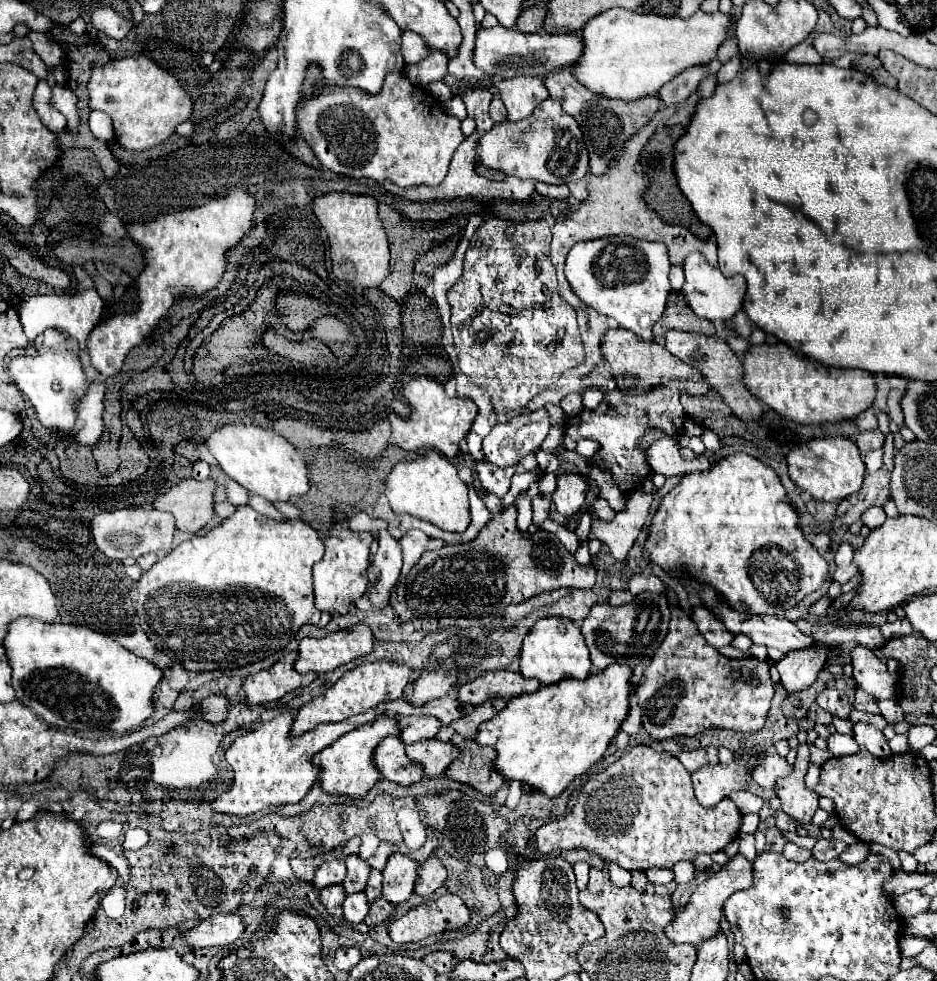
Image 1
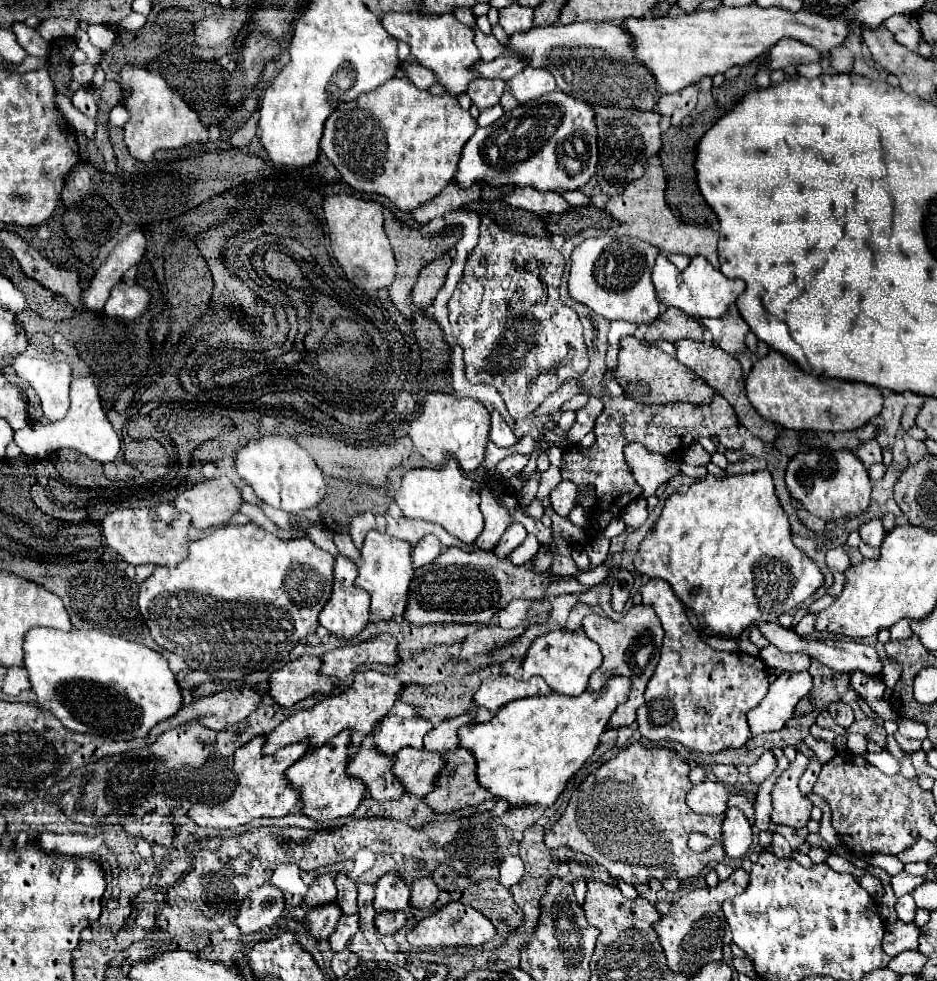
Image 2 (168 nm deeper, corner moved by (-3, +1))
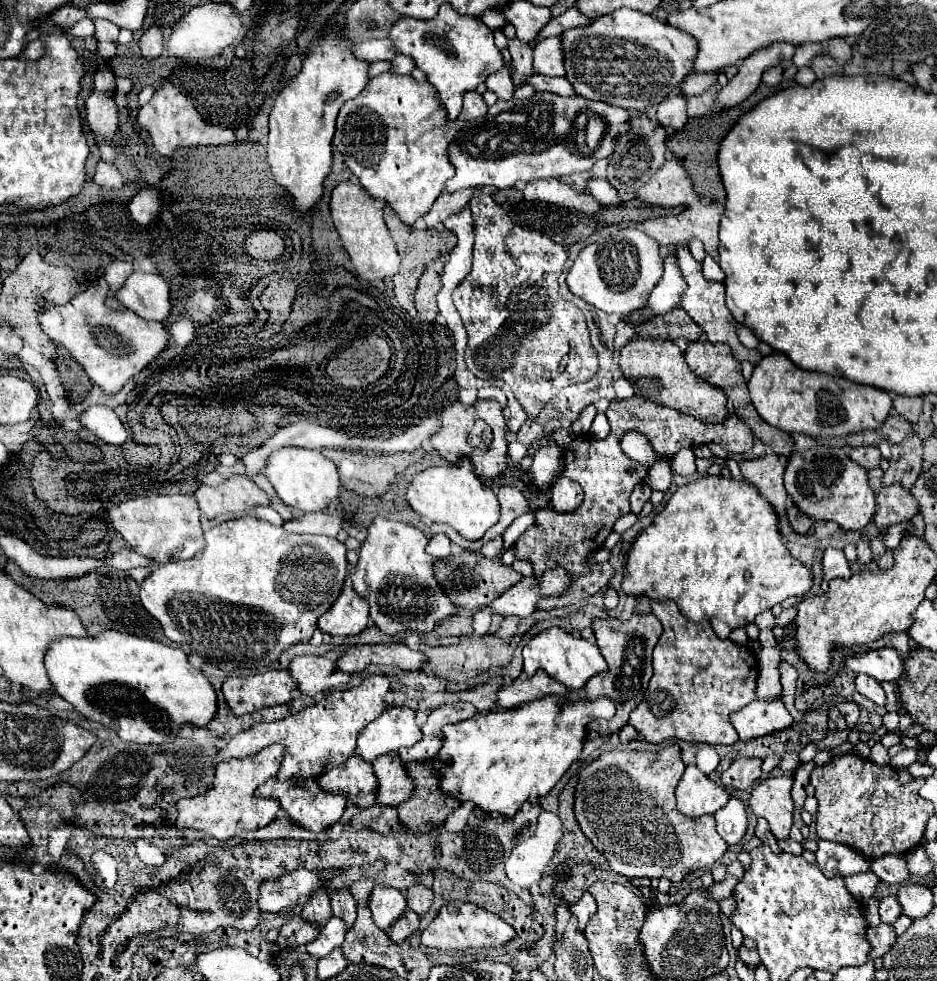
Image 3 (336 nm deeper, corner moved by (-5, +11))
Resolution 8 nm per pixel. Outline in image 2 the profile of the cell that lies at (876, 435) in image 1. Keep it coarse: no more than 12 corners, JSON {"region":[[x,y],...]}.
{"region":[[875,439],[861,443],[857,457],[865,467],[883,461],[881,445]]}

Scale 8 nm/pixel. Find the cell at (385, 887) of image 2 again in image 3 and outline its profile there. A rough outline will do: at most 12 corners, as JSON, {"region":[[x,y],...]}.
{"region":[[377,885],[369,911],[387,931],[405,911],[405,897],[393,887]]}

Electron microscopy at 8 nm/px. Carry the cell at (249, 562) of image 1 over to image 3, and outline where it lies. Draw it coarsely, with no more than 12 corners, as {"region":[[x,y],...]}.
{"region":[[257,517],[155,567],[143,607],[231,669],[309,641],[345,545]]}

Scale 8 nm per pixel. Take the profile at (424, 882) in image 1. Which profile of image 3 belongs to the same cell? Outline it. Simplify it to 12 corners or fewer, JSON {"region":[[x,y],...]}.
{"region":[[419,883],[405,891],[407,909],[423,917],[433,891]]}

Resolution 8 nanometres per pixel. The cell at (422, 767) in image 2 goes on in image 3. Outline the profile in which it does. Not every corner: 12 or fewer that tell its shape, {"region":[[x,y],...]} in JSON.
{"region":[[397,753],[377,757],[375,803],[395,807],[409,797],[413,781]]}

